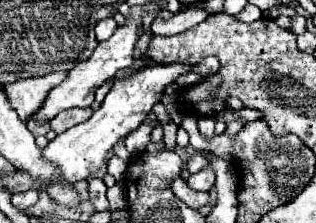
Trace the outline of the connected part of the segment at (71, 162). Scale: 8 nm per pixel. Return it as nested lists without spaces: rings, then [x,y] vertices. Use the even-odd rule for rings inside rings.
[[[189,62],[149,64],[149,66],[141,68],[139,72],[131,74],[129,78],[115,80],[113,88],[109,90],[109,94],[105,96],[103,104],[101,104],[101,108],[97,112],[93,112],[93,116],[87,122],[69,128],[67,132],[59,134],[53,142],[49,142],[49,146],[43,148],[45,158],[59,166],[59,170],[65,176],[65,182],[73,184],[79,180],[87,180],[105,162],[107,154],[117,144],[117,140],[125,138],[149,116],[151,108],[161,100],[165,88],[169,84],[177,82],[177,78],[187,72],[191,72]]]

